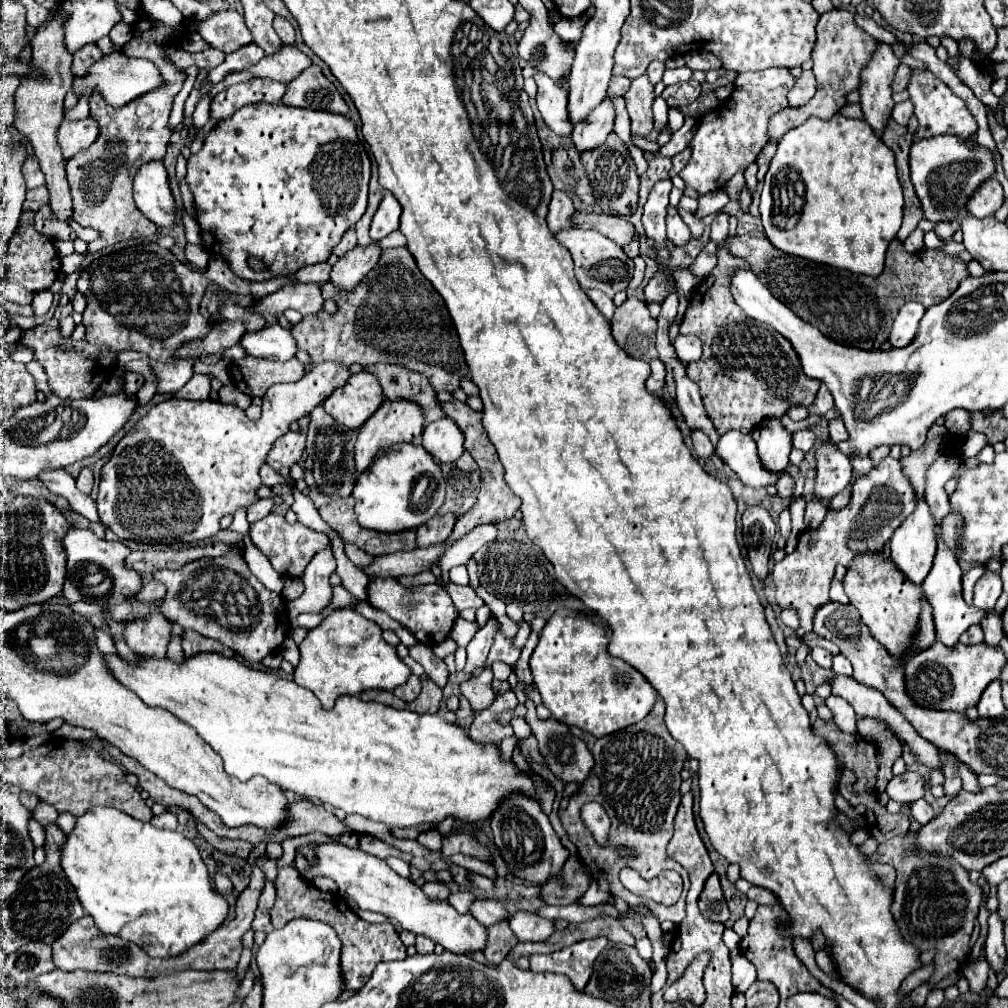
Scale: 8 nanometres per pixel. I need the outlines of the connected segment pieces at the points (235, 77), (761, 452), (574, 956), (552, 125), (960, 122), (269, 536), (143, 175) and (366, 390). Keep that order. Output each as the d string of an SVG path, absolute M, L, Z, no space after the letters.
M284 46L282 52L276 52L274 56L264 56L256 66L250 66L242 72L226 76L220 84L213 86L209 97L213 99L224 88L238 84L238 82L252 80L252 78L270 78L270 80L278 80L278 82L288 84L298 74L302 74L310 64L312 64L312 60L304 52L300 52L296 46Z
M770 418L768 426L760 430L760 438L756 442L760 464L768 472L784 472L788 466L788 454L792 450L792 434L786 432L778 418Z
M604 936L582 940L572 946L566 946L554 954L534 954L530 956L532 972L556 972L572 980L576 990L582 990L592 976L592 966L598 954L604 950L608 940Z
M536 72L534 80L538 84L538 110L546 126L558 136L570 136L574 126L568 116L568 92L564 88L558 88L554 80L548 78L544 72Z
M914 70L908 92L910 92L910 100L914 104L914 112L916 112L916 118L918 118L918 128L914 132L916 138L932 138L932 136L940 136L940 134L950 134L950 136L958 136L970 148L978 146L978 142L976 142L978 124L976 124L974 116L970 114L970 110L966 108L964 100L960 96L956 96L930 70Z
M270 512L268 516L264 516L262 520L250 524L250 540L252 544L270 560L272 568L282 576L282 578L296 578L300 576L300 572L306 568L308 560L324 550L328 546L328 536L326 534L320 534L320 532L314 532L302 524L288 524L284 520L284 516L280 514L274 514Z
M160 160L146 162L134 176L136 208L156 226L174 226L176 208L168 186L168 174Z
M360 372L350 376L348 384L334 390L324 400L324 410L338 424L346 428L360 428L382 404L384 392L370 372Z

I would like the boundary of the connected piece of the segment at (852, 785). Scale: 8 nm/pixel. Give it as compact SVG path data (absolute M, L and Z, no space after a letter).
M818 718L812 728L818 736L824 736L832 744L838 756L838 762L844 766L842 778L840 778L840 794L850 804L864 804L868 812L876 812L876 808L880 808L880 800L876 794L876 776L878 776L878 766L880 766L876 744L864 738L860 732L842 732L834 722L824 722L822 718Z

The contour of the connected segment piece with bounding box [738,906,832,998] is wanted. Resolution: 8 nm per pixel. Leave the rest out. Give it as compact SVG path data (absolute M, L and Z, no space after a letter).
M758 906L758 912L756 912L754 920L750 922L748 934L738 944L740 952L756 966L758 980L772 982L778 988L778 992L784 992L784 994L794 994L794 992L804 992L806 990L806 992L818 992L818 994L824 994L824 996L832 998L832 992L828 988L822 988L822 984L796 958L790 940L782 940L780 928L776 924L778 916L786 918L786 912L782 912L782 908L778 908L778 906Z

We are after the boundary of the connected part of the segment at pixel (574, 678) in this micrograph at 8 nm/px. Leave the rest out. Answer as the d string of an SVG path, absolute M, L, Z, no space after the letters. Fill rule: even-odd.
M559 609L542 628L540 642L530 656L530 670L544 706L558 722L578 726L594 738L640 722L658 696L636 668L610 656L606 646L608 636L602 626L585 615L579 618L568 609Z

